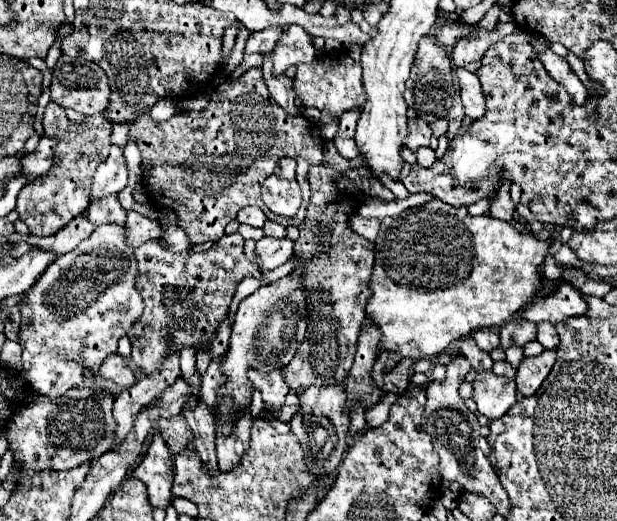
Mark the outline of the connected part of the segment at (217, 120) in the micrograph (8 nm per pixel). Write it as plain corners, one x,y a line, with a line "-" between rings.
248,68
242,76
232,78
232,80
228,80
228,82
224,82
222,86
218,86
216,92
212,94
208,106
206,106
204,110
200,110
200,112
196,112
196,110
192,110
192,112
178,112
178,114
174,114
174,116
172,116
170,120
166,120
166,122
156,122
156,120
152,120
152,118
148,118
148,116
146,116
146,118
140,118
138,122
134,122
134,126
132,126
132,130
130,130
130,138
134,138
134,140
138,142
140,152
142,152
142,168
144,168
144,184
146,184
146,196
148,196
148,200
150,200
156,208
170,208
170,210
174,210
174,212
178,214
178,218
180,218
180,228
188,232
188,236
190,236
190,240
192,240
194,244
208,242
208,240
218,240
220,236
224,236
226,224
232,222
232,220
236,218
236,214
238,214
240,208
250,206
250,204
262,208
264,214
266,214
268,218
272,218
274,222
278,222
278,224
282,224
282,226
294,226
294,224
288,224
290,218
278,216
278,214
274,214
272,210
268,210
268,208
264,206
264,202
262,202
262,198
260,198
262,182
272,174
272,168
276,166
276,162
278,162
282,156
294,156
294,160
296,160
298,164
308,162
308,166
314,166
314,164
320,164
320,162
322,162
322,136
320,136
318,124
314,126
314,124
312,124
310,120
306,120
302,114
292,116
292,114
284,112
284,108
278,106
278,104
272,100
270,92
268,92
268,88
266,88
266,84
264,84
264,76
262,76
262,70
260,70
260,68

